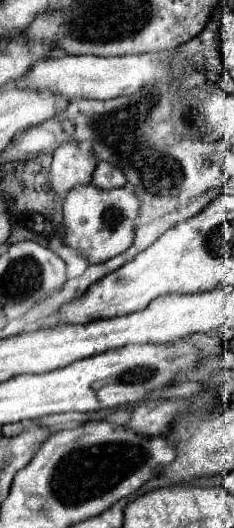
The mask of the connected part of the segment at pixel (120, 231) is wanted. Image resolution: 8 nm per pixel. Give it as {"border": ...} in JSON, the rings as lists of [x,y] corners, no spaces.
{"border":[[[93,183],[73,187],[63,203],[65,219],[65,243],[77,249],[91,263],[107,261],[133,245],[135,219],[141,211],[141,199],[133,187],[99,189]]]}

